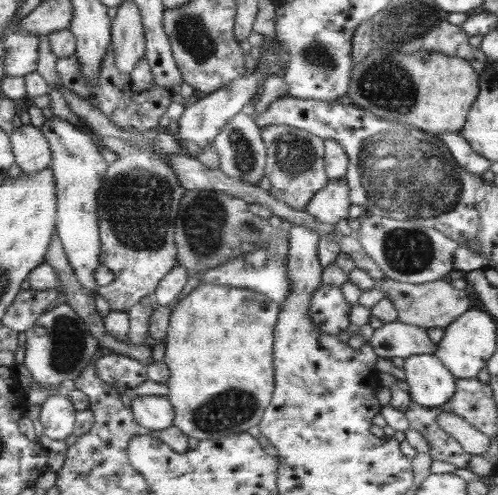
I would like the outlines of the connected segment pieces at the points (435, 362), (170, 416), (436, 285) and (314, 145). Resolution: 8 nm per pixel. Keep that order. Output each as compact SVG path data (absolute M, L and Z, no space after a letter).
M431 354L410 356L405 359L403 370L405 382L410 386L408 394L410 394L411 400L414 400L420 406L438 408L446 404L456 392L457 379L452 377L452 374L449 374L449 371L440 363L440 360Z
M146 395L128 399L136 419L154 431L164 431L175 426L176 407L168 396Z
M386 277L376 282L375 287L385 295L386 299L391 300L397 311L397 321L424 330L437 327L446 329L452 322L456 321L456 318L471 310L464 290L454 288L448 279L416 285L409 282L398 282Z
M283 124L266 125L261 128L260 133L266 145L264 175L272 185L268 191L276 199L288 203L288 206L296 210L306 210L306 205L315 192L324 188L329 181L324 164L324 141L306 130Z

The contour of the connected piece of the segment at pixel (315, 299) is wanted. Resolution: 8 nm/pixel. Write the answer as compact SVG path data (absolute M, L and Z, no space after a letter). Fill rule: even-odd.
M322 283L312 296L310 317L319 330L329 336L338 336L349 327L351 306L338 286Z

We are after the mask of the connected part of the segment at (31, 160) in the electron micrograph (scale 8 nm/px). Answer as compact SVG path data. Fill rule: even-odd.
M22 125L11 133L17 164L23 172L34 176L51 168L54 162L51 142L41 127Z

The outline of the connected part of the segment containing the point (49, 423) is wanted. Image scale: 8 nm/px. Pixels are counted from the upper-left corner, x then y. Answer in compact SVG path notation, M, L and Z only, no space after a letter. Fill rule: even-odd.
M65 392L50 395L48 401L42 405L39 416L45 435L66 442L72 434L76 434L78 412L78 408Z

